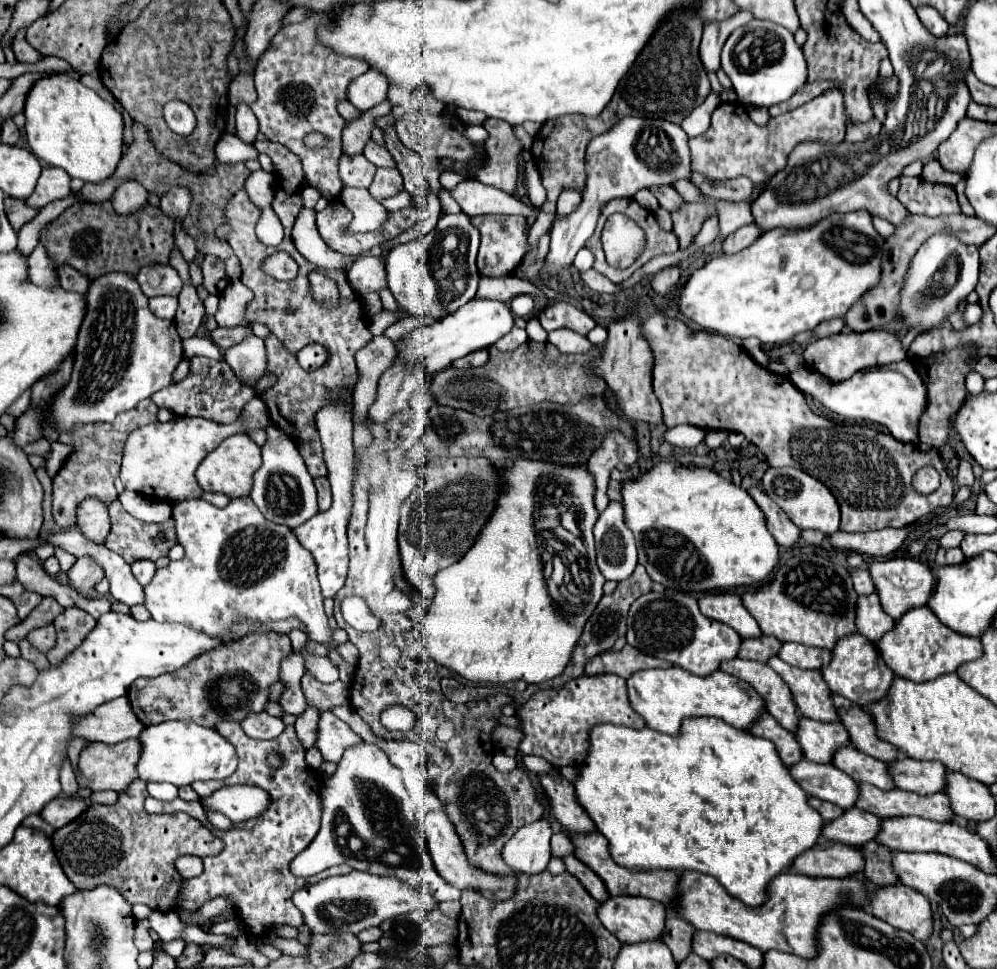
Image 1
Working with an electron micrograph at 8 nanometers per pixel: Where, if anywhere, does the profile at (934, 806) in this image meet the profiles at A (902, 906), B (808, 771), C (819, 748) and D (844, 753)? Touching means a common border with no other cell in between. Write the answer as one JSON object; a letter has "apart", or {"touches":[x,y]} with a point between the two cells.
{"A":"apart","B":{"touches":[857,794]},"C":"apart","D":{"touches":[876,786]}}

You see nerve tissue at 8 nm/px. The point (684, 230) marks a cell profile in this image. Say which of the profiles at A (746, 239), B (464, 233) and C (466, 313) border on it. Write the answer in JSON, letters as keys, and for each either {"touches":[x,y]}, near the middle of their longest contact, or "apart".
{"A":"apart","B":"apart","C":"apart"}

